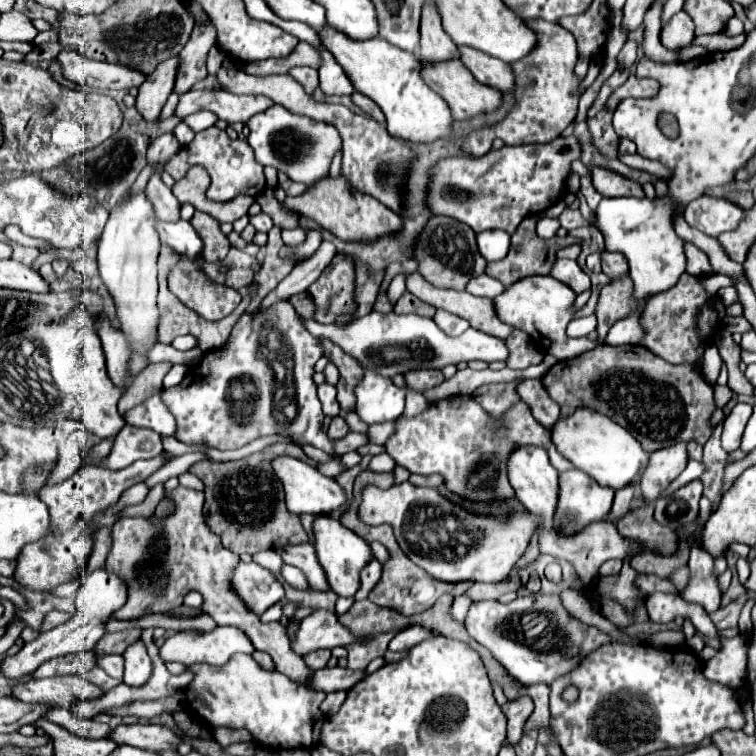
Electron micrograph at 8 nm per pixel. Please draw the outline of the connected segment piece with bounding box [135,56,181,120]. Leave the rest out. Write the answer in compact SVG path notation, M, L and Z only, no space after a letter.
M171 56L163 60L163 64L157 64L157 68L139 86L135 106L147 120L155 120L161 114L163 104L167 102L169 94L175 88L175 76L179 70L179 62L181 62L181 56Z

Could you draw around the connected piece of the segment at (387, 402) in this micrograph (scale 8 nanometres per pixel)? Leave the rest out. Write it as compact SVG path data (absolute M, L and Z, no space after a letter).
M367 368L363 380L355 384L355 398L355 412L369 426L397 420L405 410L405 390L371 368Z

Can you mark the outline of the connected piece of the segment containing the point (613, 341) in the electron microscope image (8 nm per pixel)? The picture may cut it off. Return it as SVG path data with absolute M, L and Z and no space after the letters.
M631 314L625 320L619 320L607 334L607 344L611 346L621 346L621 344L639 344L643 332L639 330L639 314Z

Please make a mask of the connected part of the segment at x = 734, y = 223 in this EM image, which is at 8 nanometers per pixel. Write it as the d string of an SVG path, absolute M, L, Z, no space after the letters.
M701 196L687 204L683 218L691 228L717 238L723 232L735 230L745 220L745 210L727 198Z

